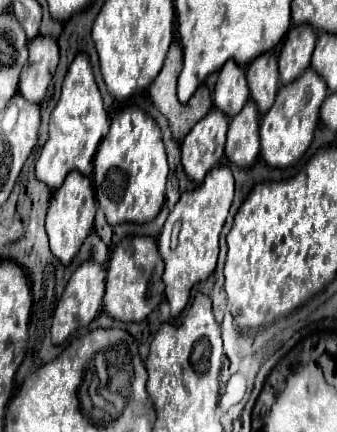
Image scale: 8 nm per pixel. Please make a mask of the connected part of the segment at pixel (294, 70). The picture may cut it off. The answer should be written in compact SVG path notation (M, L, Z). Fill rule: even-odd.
M307 24L289 28L279 52L281 84L289 84L309 68L315 40L317 40L317 32Z

